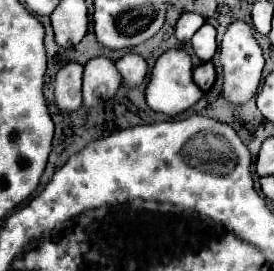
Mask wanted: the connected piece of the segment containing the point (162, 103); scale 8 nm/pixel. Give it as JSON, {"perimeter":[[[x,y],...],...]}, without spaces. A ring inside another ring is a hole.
{"perimeter":[[[170,49],[166,53],[162,53],[150,73],[150,81],[148,81],[148,87],[146,87],[146,101],[148,105],[154,109],[154,111],[160,111],[160,113],[166,113],[170,117],[174,115],[180,115],[182,111],[190,109],[200,97],[202,97],[202,91],[200,87],[192,81],[192,59],[186,51],[182,49]]]}

